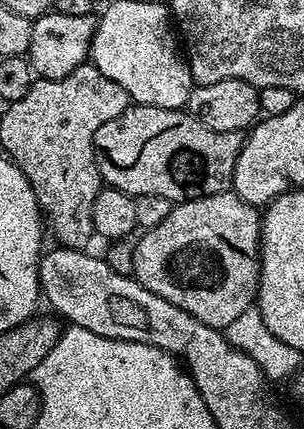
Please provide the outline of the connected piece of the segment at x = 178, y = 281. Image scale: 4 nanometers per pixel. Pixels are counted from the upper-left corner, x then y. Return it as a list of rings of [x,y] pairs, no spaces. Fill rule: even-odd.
[[[227,191],[191,201],[179,201],[171,208],[168,219],[164,219],[164,223],[156,223],[156,227],[145,230],[141,235],[143,237],[134,245],[134,271],[132,276],[135,281],[139,281],[141,285],[148,287],[148,291],[152,291],[160,299],[168,299],[168,303],[188,311],[188,315],[200,319],[200,323],[223,331],[229,327],[230,323],[235,322],[244,311],[255,304],[258,296],[260,267],[262,266],[262,218],[259,210],[248,204],[244,199],[240,199],[237,193]]]

